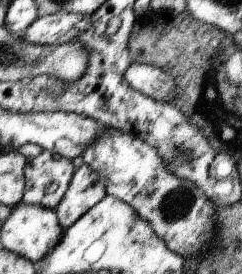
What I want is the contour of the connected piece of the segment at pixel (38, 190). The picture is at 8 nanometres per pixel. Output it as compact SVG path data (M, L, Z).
M43 151L29 160L24 169L23 203L55 209L71 183L75 168L71 160L53 158L54 153Z

